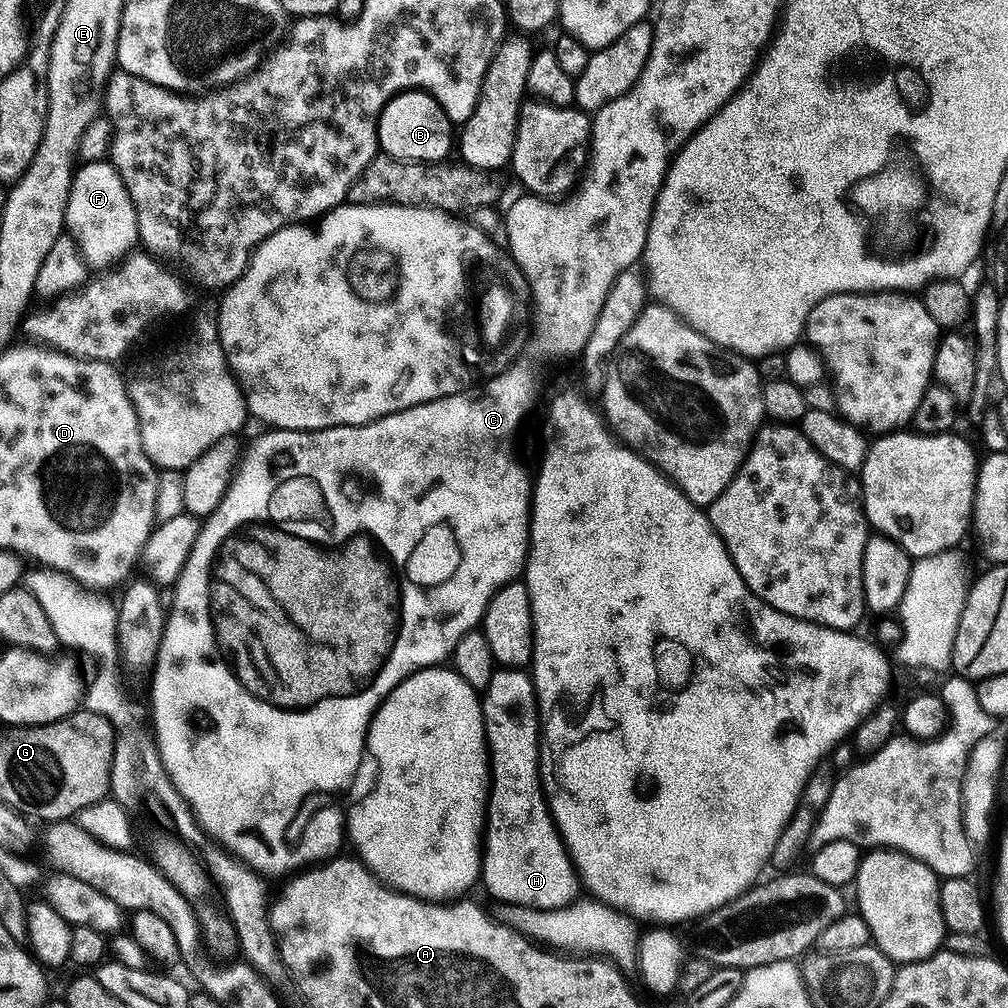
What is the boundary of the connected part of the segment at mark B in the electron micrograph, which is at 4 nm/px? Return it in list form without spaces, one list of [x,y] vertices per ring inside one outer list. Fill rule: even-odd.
[[[401,90],[390,97],[380,111],[380,119],[376,125],[376,138],[381,153],[394,156],[398,162],[440,162],[448,151],[454,148],[454,125],[444,112],[444,107],[429,92],[423,90]]]

